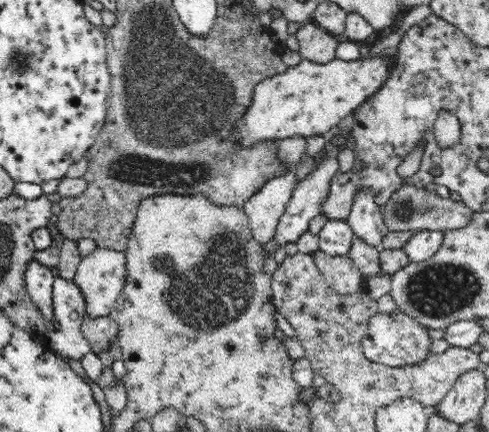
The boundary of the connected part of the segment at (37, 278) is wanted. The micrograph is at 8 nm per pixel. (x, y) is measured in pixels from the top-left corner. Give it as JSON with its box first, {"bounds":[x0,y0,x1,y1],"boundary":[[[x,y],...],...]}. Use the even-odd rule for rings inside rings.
{"bounds":[25,260,57,322],"boundary":[[[35,260],[27,266],[27,272],[25,272],[29,298],[41,310],[41,314],[47,322],[55,322],[55,314],[53,314],[53,284],[55,284],[55,278],[57,276],[53,276],[49,266],[43,266]]]}

